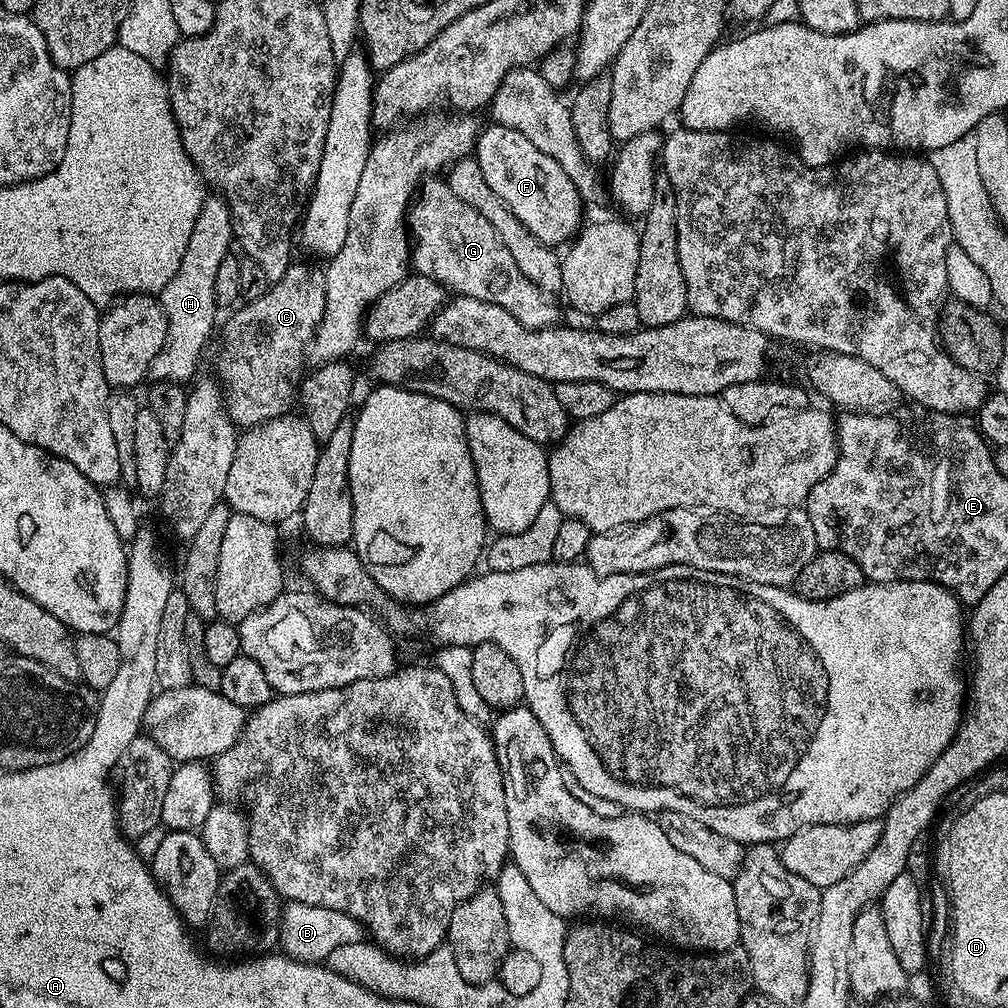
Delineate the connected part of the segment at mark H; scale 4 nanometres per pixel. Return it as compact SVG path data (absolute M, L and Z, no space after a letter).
M209 195L198 214L194 234L190 234L186 254L182 254L182 262L174 278L170 278L168 285L158 293L159 302L168 319L168 333L159 354L152 359L150 376L153 381L172 380L183 385L184 380L191 381L197 375L196 363L212 336L212 327L215 326L218 315L214 298L214 277L218 275L222 258L230 255L231 248L228 247L233 247L233 244L232 215L228 204L219 195Z

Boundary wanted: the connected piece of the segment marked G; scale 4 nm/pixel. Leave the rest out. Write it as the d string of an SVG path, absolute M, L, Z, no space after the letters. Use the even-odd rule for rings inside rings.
M436 178L425 179L419 185L406 213L411 267L419 275L443 284L449 293L502 306L502 310L514 314L522 326L553 327L557 320L556 308L548 301L551 299L537 284L528 281L522 270L518 270L518 262L514 262L510 250L502 246L502 238L498 238L494 226L490 226L474 206L466 206L443 179L432 179Z

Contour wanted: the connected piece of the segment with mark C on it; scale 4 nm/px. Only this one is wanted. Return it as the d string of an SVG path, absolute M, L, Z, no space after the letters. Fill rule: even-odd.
M289 263L284 275L269 287L266 294L262 294L262 298L241 303L224 324L218 380L222 385L228 417L237 429L247 430L256 424L265 424L267 420L285 415L291 409L288 407L294 404L294 397L298 392L298 377L301 375L300 367L304 364L304 356L306 360L306 353L316 338L316 328L322 322L326 310L324 272L311 268L316 267L311 263L296 263Z

